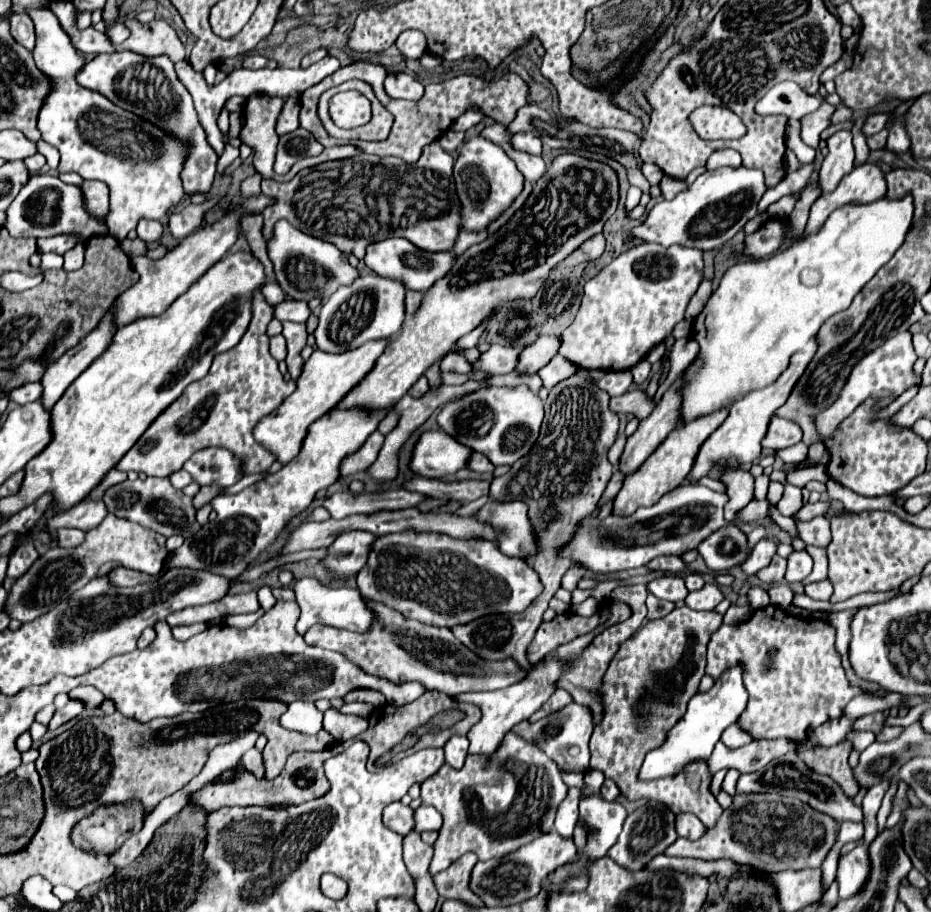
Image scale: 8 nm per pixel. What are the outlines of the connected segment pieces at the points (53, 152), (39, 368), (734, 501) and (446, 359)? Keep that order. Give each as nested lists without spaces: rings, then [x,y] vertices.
[[[40,139],[36,145],[38,145],[38,151],[46,157],[50,169],[56,169],[56,167],[58,167],[58,161],[60,161],[60,153],[58,153],[58,149],[54,149],[52,145],[48,145],[48,143],[42,141],[42,139]]]
[[[32,361],[22,363],[20,367],[16,367],[16,383],[12,383],[12,387],[8,387],[6,391],[14,389],[14,387],[20,387],[20,385],[24,385],[28,381],[38,381],[40,375],[44,373],[44,369],[46,367],[42,363],[32,363]]]
[[[732,467],[732,471],[726,471],[722,481],[728,485],[728,511],[724,511],[728,515],[728,519],[732,519],[732,515],[744,507],[748,501],[752,501],[754,497],[754,477],[748,471],[742,471],[740,467]]]
[[[446,353],[440,359],[440,369],[442,371],[456,371],[456,373],[470,373],[470,363],[458,353]]]

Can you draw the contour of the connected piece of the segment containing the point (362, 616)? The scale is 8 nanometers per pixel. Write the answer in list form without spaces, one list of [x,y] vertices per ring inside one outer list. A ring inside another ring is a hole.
[[[304,577],[294,583],[294,593],[296,593],[296,603],[300,605],[300,619],[296,623],[296,631],[304,635],[314,623],[324,623],[332,625],[338,629],[348,629],[356,633],[366,633],[370,627],[376,623],[376,613],[368,607],[364,595],[354,587],[338,587],[338,589],[328,589],[320,585],[316,579]]]

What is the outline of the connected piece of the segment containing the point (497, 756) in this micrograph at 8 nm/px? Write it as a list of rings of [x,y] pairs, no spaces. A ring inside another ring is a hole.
[[[508,733],[498,751],[492,753],[488,759],[484,757],[476,759],[476,755],[468,755],[464,767],[458,771],[448,763],[444,763],[432,777],[428,777],[422,783],[422,805],[432,805],[444,817],[440,837],[434,845],[432,873],[446,869],[464,853],[474,853],[480,861],[488,861],[494,857],[504,857],[520,849],[522,845],[534,841],[538,835],[548,833],[554,825],[558,805],[566,799],[566,795],[568,795],[568,785],[562,781],[556,763],[552,763],[544,755],[544,751],[532,747],[532,743],[524,743],[524,739],[520,739],[514,733]],[[480,807],[488,821],[480,821]]]

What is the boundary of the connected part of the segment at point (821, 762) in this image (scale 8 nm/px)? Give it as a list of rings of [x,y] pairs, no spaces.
[[[846,741],[834,747],[818,747],[812,751],[800,751],[798,755],[812,771],[832,777],[850,799],[858,793],[858,783],[854,779],[852,767],[846,761]]]

